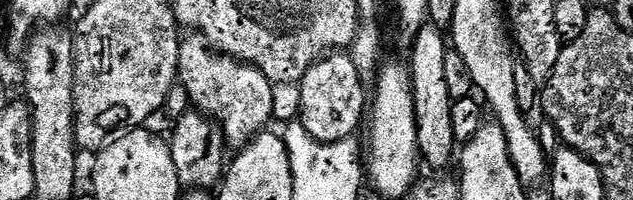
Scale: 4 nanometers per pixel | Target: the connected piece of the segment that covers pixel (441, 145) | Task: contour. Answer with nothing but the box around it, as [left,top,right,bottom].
[410,27,458,171]

